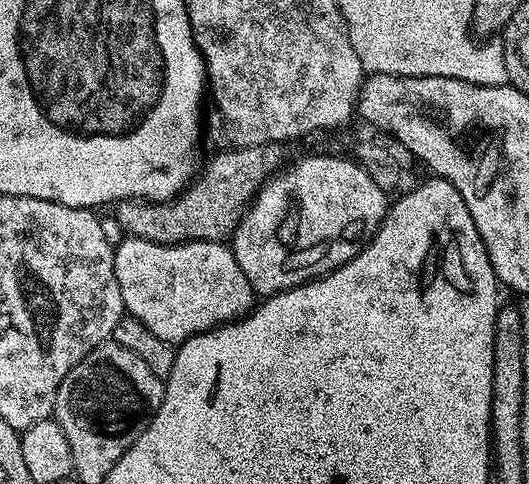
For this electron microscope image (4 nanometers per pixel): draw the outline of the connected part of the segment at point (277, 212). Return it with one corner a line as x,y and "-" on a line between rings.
306,157
302,161
294,161
273,173
260,186
240,226
230,238
232,253
238,259
238,267
242,267
253,294
264,299
315,281
345,265
364,248
388,216
389,194
378,187
370,175
366,175
359,161
347,161
344,157

